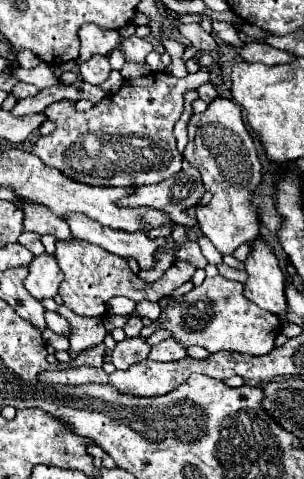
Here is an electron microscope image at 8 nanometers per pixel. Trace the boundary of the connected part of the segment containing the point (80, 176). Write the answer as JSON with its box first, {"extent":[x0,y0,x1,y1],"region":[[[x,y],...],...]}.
{"extent":[32,68,210,186],"region":[[[204,68],[184,78],[172,74],[140,76],[128,80],[118,94],[106,96],[88,112],[76,112],[70,100],[54,102],[44,114],[56,122],[56,130],[40,136],[32,152],[68,178],[92,186],[146,186],[166,180],[182,168],[182,154],[172,134],[174,124],[184,112],[182,96],[208,80],[210,74]]]}

